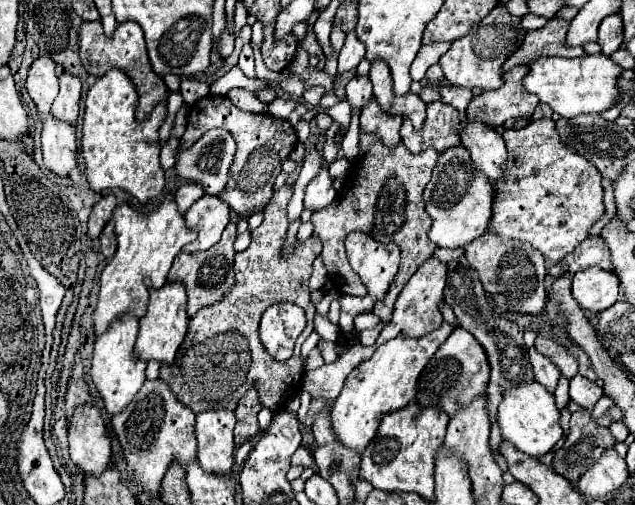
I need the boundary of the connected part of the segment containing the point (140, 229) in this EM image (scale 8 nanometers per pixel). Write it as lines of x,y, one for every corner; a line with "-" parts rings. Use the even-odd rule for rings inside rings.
166,196
156,210
146,214
136,212
128,204
120,204
114,210
114,220
116,220
118,248
112,262
102,270
100,276
98,306
94,310
94,328
98,336
110,326
114,318
122,314
134,314
142,318
146,314
150,286
160,288
162,282
166,282
168,270
176,254
182,250
184,244
196,238
196,234
188,230
184,214
178,212
174,196

